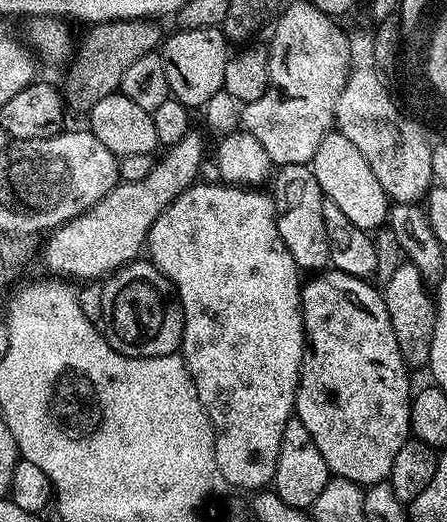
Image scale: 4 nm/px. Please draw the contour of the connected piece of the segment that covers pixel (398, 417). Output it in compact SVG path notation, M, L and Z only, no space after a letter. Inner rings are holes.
M328 267L316 272L311 282L304 284L301 289L301 304L303 306L303 336L305 338L305 348L303 351L303 366L299 369L299 386L295 392L295 412L294 416L299 418L301 423L305 423L305 428L309 430L309 435L313 435L313 443L317 443L317 451L321 451L325 463L331 469L332 474L337 477L344 477L353 483L370 487L386 482L391 475L393 459L397 459L397 451L412 436L411 432L411 377L409 367L403 362L401 347L397 347L397 335L393 335L393 323L389 319L389 311L385 307L385 299L378 288L371 286L370 280L345 275L340 269Z

